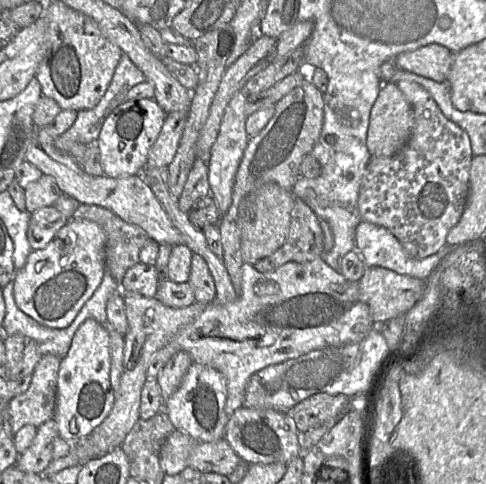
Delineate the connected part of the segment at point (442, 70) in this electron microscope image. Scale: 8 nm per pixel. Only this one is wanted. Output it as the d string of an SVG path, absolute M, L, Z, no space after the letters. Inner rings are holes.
M432 43L413 51L398 54L393 63L405 70L436 82L447 82L454 53L445 46Z

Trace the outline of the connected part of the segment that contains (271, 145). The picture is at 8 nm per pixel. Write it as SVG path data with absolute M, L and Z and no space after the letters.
M310 79L292 89L274 105L275 112L267 125L254 137L250 137L247 147L235 175L232 192L232 203L218 223L223 247L223 263L230 276L237 297L241 294L241 266L244 263L241 255L241 231L243 225L254 217L254 193L267 183L275 183L287 191L292 191L300 177L300 164L305 155L310 154L317 143L324 121L324 93Z

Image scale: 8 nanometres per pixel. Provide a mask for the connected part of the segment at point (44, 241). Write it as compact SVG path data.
M54 206L43 207L32 213L27 230L31 249L45 248L68 221Z

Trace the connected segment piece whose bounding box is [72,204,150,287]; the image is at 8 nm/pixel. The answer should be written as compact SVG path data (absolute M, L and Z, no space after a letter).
M80 204L72 219L95 222L102 228L106 237L105 268L120 287L128 269L140 262L140 250L150 237L139 226L129 224L97 205Z

